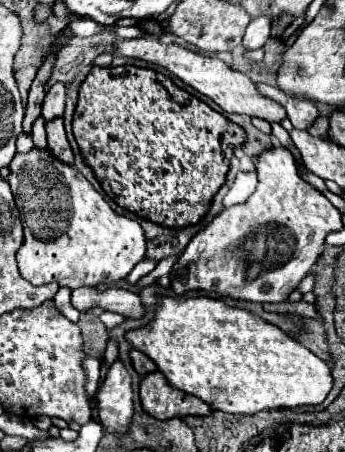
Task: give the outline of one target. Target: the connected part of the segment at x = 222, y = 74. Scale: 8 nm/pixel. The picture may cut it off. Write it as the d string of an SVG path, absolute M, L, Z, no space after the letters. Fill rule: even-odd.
M144 36L144 38L136 38L136 40L124 40L116 48L112 48L110 52L114 56L130 56L130 58L146 60L146 62L152 62L152 64L158 64L158 66L166 68L168 72L172 72L174 76L178 76L182 82L186 82L194 90L198 90L200 94L204 94L210 100L214 100L224 112L248 114L248 116L264 118L268 122L282 122L286 118L286 110L284 110L282 104L278 104L272 98L262 96L260 90L256 88L256 84L246 74L240 74L240 72L228 68L216 56L196 54L196 52L190 52L190 50L178 46L178 44L162 44L154 36Z

